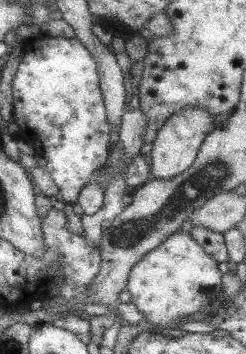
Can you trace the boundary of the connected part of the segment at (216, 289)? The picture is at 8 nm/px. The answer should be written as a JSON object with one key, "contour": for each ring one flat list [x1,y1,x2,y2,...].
{"contour":[[178,229,164,238,155,248,145,253,130,269,127,275,126,289,130,292,130,303,144,314,144,322,156,326,174,325,188,321,195,311,202,311,205,305,220,301,224,287,221,285,221,273,217,261,212,259,197,244,188,232]]}

